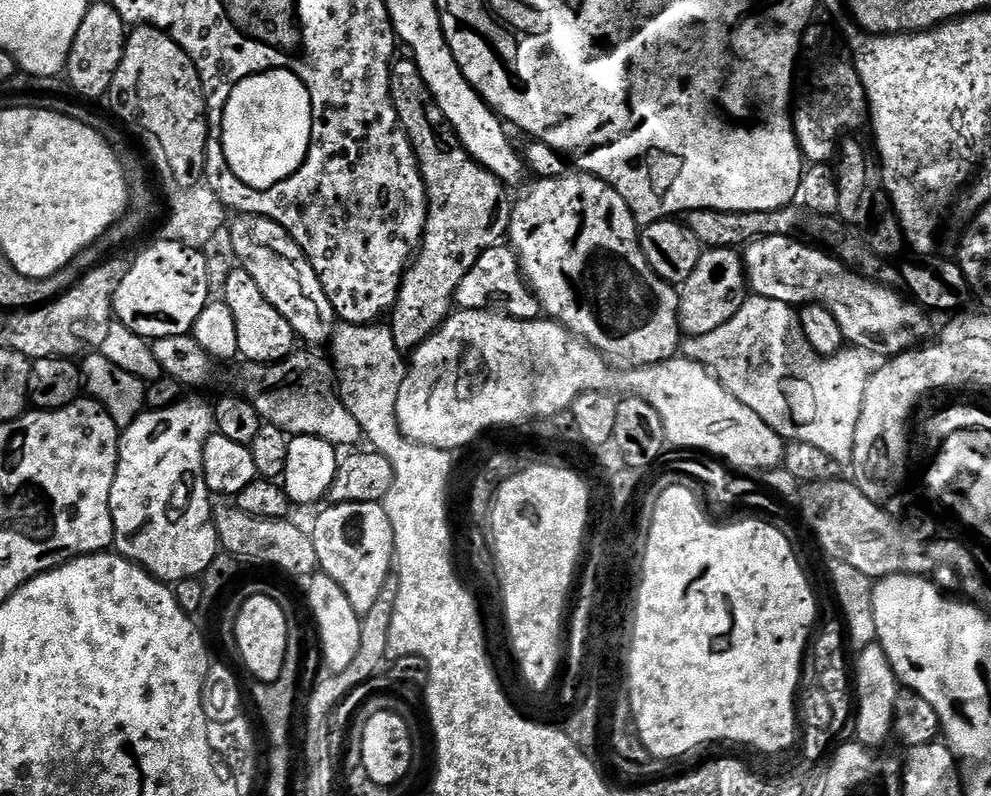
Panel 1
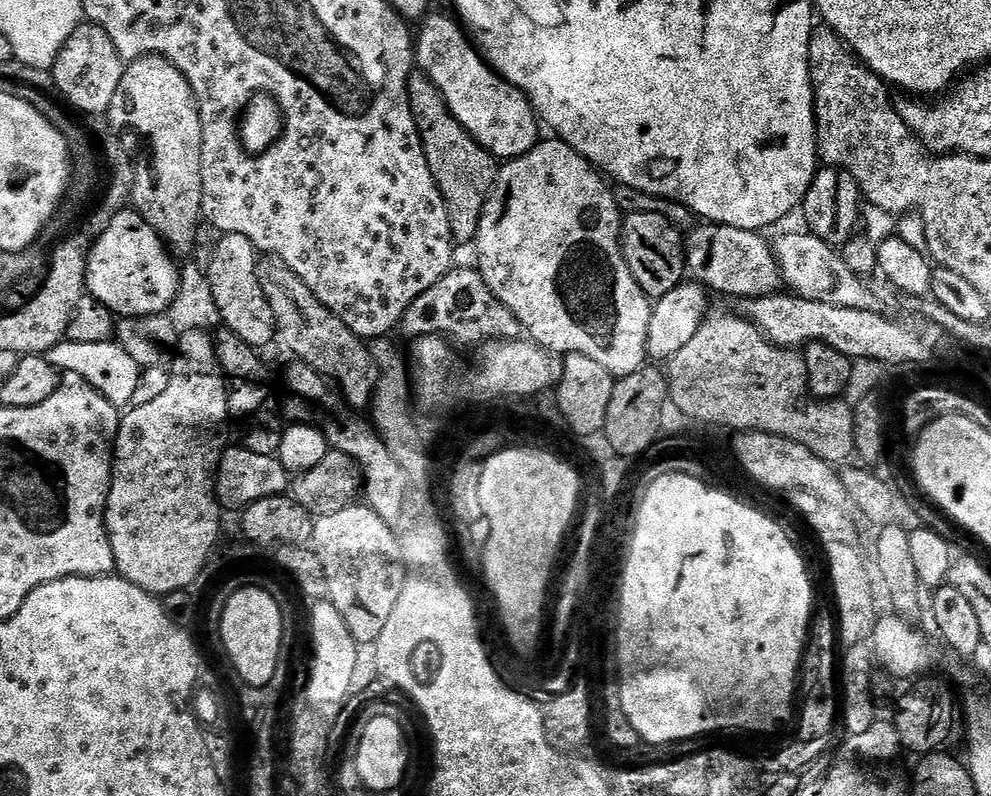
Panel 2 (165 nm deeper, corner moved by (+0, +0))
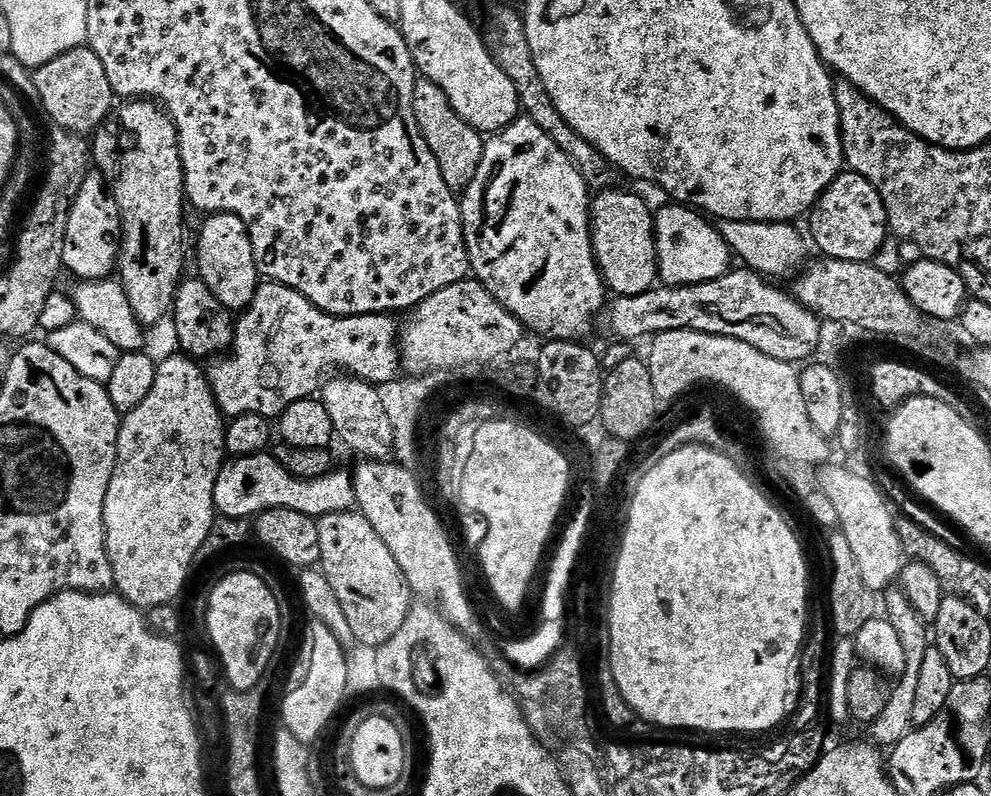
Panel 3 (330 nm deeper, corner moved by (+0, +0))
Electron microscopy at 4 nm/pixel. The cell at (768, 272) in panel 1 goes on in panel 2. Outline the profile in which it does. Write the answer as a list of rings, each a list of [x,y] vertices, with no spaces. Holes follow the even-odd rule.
[[[711,222],[699,226],[693,227],[686,236],[686,272],[693,281],[731,298],[770,296],[781,291],[781,273],[773,245],[764,241],[761,233]]]

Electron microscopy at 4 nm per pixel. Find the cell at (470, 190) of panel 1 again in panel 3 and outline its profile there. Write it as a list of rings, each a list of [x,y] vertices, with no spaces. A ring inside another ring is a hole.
[[[423,78],[417,79],[414,86],[414,118],[418,118],[418,130],[422,130],[426,146],[430,146],[434,158],[438,158],[438,170],[442,170],[442,178],[446,178],[446,186],[450,186],[457,194],[463,193],[478,174],[478,168],[484,157],[485,137],[457,114],[454,106],[450,106],[450,98],[446,98],[446,94],[442,94],[442,90],[434,86],[434,82]]]

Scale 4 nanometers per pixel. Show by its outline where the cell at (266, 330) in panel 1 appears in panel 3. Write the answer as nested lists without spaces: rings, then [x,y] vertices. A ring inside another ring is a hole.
[[[217,212],[209,215],[200,228],[200,241],[196,244],[196,264],[200,267],[199,279],[210,286],[210,294],[222,302],[233,314],[245,312],[254,302],[256,289],[262,283],[260,271],[256,268],[254,246],[246,222],[229,212]]]

